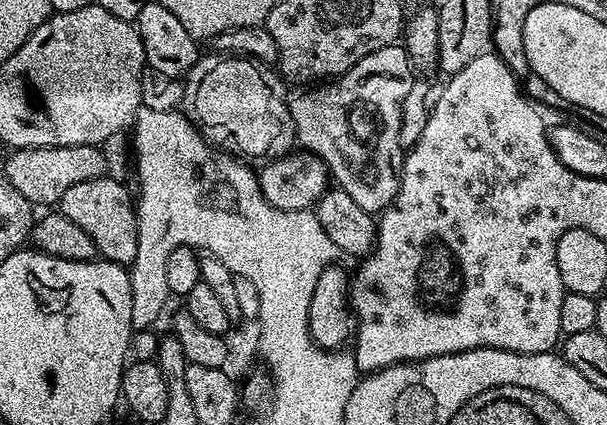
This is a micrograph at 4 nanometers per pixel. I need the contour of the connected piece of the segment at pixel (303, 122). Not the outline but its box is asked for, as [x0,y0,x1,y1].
[289,45,415,216]

